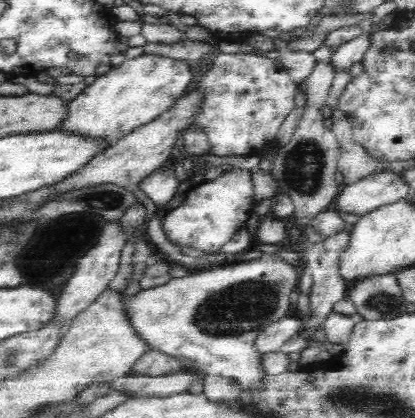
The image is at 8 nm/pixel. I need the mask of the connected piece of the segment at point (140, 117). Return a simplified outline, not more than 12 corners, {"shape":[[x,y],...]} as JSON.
{"shape":[[143,53],[69,102],[58,130],[116,142],[174,106],[192,63]]}

